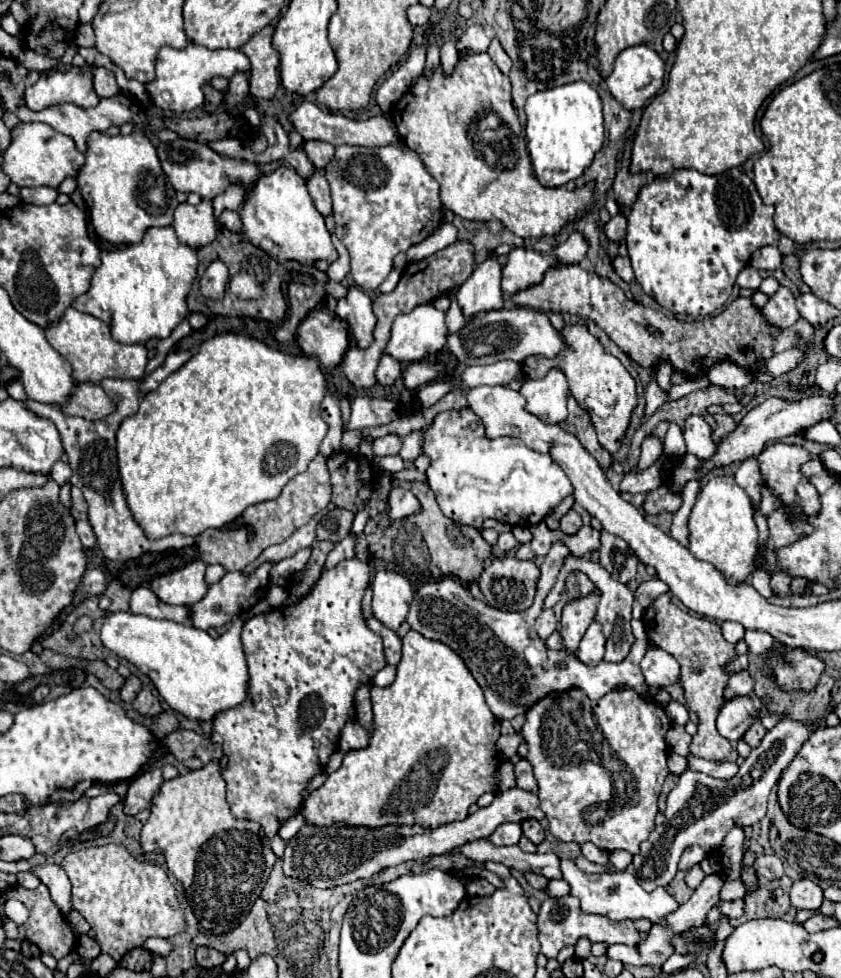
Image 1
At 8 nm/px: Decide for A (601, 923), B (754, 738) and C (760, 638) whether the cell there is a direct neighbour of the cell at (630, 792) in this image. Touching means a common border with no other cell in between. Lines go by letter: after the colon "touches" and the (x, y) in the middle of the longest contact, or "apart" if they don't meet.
A: apart
B: apart
C: apart

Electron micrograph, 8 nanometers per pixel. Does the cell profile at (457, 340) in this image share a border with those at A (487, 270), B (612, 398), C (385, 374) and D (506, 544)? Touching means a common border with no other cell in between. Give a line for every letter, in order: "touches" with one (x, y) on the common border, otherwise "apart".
A: touches (488, 310)
B: touches (544, 354)
C: apart
D: apart

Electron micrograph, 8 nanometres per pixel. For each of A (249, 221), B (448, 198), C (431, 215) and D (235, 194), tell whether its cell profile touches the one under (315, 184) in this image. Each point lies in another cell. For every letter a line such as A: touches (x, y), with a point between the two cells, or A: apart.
A: touches (312, 199)
B: apart
C: touches (329, 189)
D: apart

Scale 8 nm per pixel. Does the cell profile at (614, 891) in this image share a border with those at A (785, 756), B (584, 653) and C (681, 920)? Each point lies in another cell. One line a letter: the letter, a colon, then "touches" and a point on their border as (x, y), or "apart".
A: touches (644, 888)
B: apart
C: touches (666, 915)

